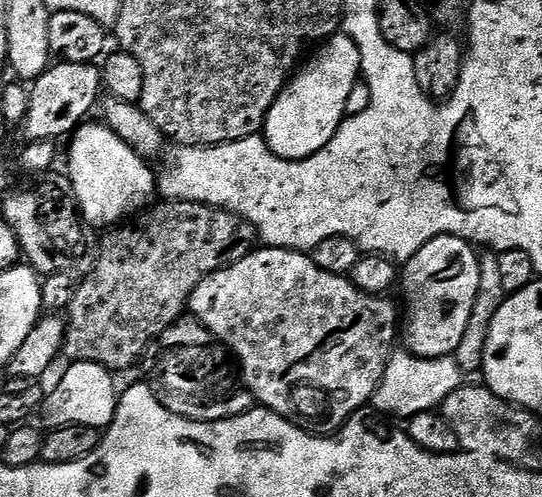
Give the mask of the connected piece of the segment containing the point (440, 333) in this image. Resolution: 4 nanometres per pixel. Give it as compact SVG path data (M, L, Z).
M445 234L424 244L405 263L400 274L400 290L402 286L406 293L404 346L417 358L444 358L453 355L460 344L464 328L468 328L468 316L472 316L472 304L476 304L476 288L480 288L478 259L471 243Z

